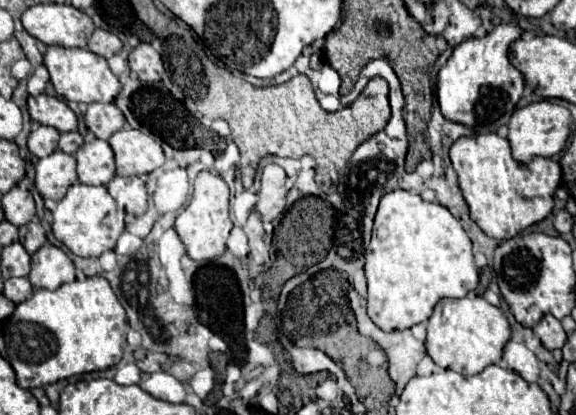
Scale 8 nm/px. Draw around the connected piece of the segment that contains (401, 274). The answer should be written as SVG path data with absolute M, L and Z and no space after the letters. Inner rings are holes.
M404 189L390 191L380 199L364 259L367 314L382 331L410 329L428 321L440 299L462 299L478 285L472 241L460 221L440 203L424 201L418 193Z

